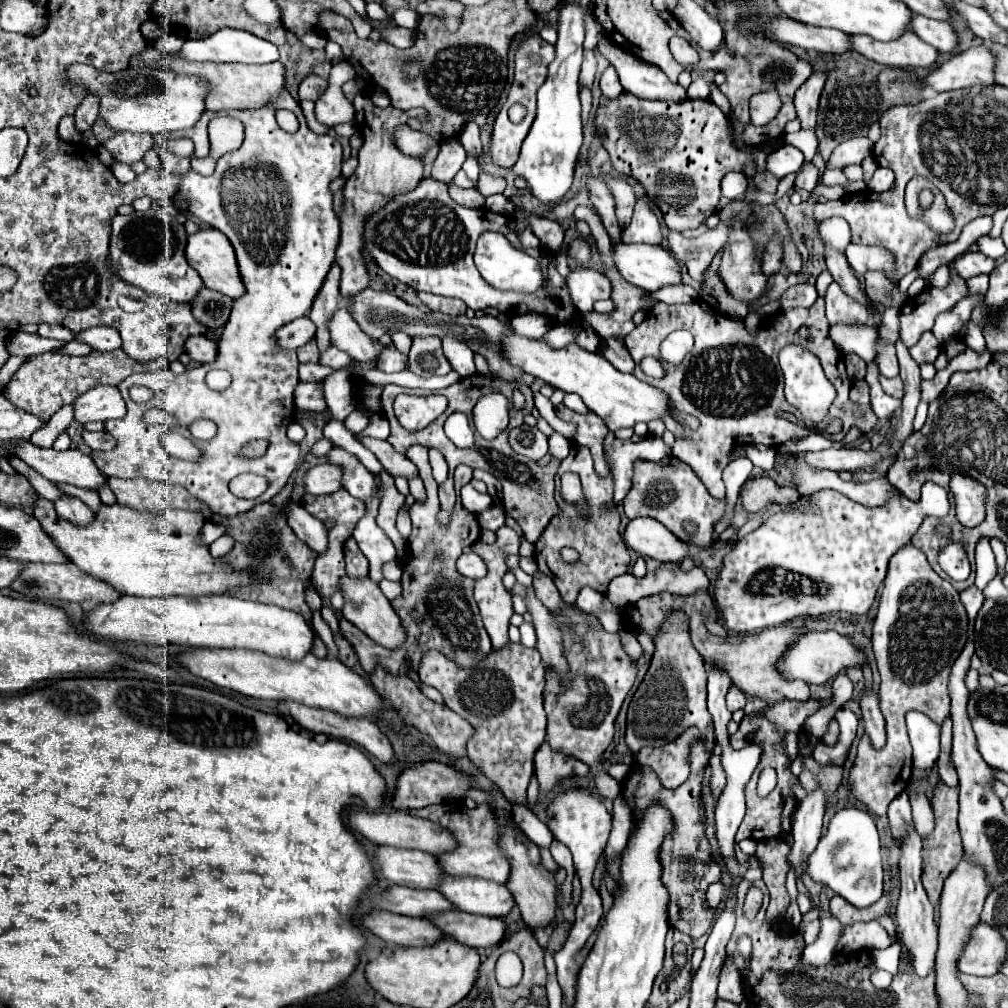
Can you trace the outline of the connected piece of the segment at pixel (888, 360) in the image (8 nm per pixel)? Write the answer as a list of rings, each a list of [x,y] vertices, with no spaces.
[[[878,336],[878,342],[876,342],[876,358],[874,358],[874,362],[878,362],[878,368],[880,368],[882,376],[886,376],[886,378],[898,376],[898,360],[896,360],[894,344],[882,342],[880,336]]]

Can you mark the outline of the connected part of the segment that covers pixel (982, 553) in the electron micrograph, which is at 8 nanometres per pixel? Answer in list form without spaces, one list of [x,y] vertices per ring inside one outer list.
[[[978,542],[976,546],[976,586],[978,590],[984,590],[986,584],[996,576],[996,562],[990,548],[990,542]]]

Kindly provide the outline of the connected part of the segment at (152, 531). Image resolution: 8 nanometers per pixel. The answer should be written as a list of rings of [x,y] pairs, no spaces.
[[[40,500],[34,506],[34,516],[42,524],[42,530],[60,546],[62,554],[74,562],[82,572],[108,582],[114,590],[130,596],[210,596],[210,594],[222,594],[224,590],[230,590],[240,584],[250,584],[252,578],[250,574],[238,574],[232,572],[230,566],[222,566],[224,562],[220,558],[210,558],[208,548],[198,544],[198,534],[204,524],[204,518],[198,512],[184,512],[184,510],[174,510],[174,532],[168,528],[170,524],[166,522],[164,516],[152,516],[152,514],[140,514],[134,512],[126,506],[114,504],[102,508],[96,514],[96,520],[90,526],[74,526],[66,520],[62,520],[54,504],[50,500]]]

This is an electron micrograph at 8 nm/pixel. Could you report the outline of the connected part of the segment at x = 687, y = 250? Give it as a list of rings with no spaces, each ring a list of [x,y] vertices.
[[[718,224],[714,230],[694,238],[694,240],[684,238],[680,232],[670,232],[668,246],[670,246],[670,252],[674,254],[674,258],[688,268],[690,276],[696,282],[702,282],[702,274],[710,266],[716,252],[724,246],[726,234],[728,232],[726,232],[724,224]]]

